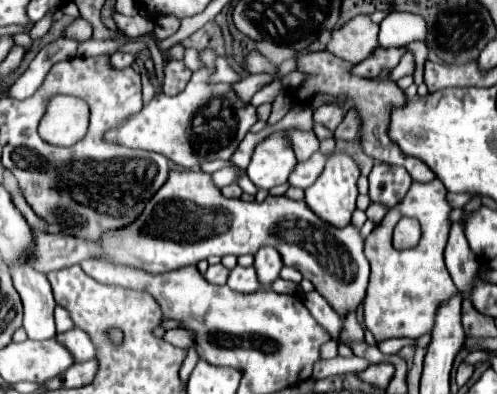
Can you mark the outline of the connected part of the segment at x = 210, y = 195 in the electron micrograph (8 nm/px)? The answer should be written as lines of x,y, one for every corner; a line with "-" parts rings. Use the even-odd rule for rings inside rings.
191,170
169,172
169,180
131,224
103,232
99,240
77,238
65,232
35,232
33,258
35,268
41,272
67,268
81,264
87,258
95,258
149,274
161,274
197,264
209,256
255,254
263,246
275,248
285,266
297,268
303,278
311,280
315,290
337,314
345,316
365,298
369,260
365,258
365,238
359,228
353,224
335,228
323,222
309,210
305,200
291,200
287,196
267,196
265,202
225,198
219,188
213,186
209,174

